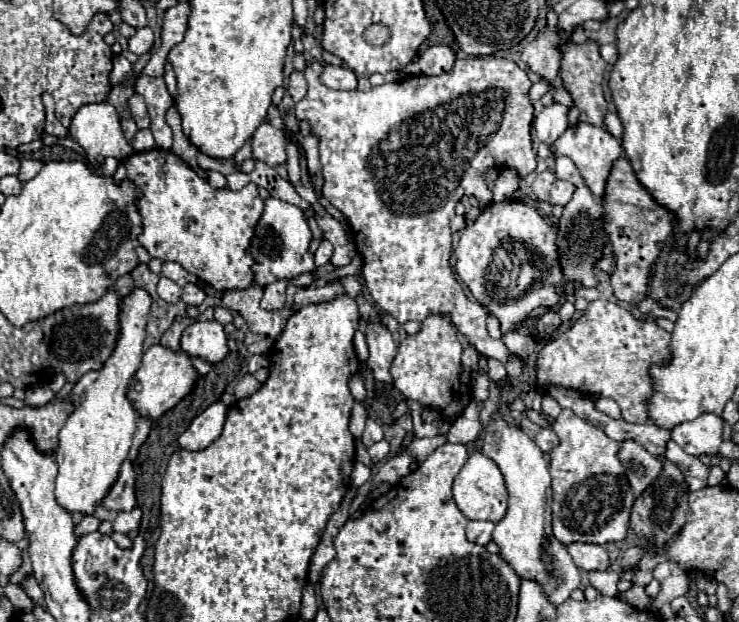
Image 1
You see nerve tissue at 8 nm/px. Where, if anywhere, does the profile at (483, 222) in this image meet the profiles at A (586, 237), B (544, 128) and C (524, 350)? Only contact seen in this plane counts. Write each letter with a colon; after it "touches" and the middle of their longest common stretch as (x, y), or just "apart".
A: touches (558, 257)
B: apart
C: touches (511, 330)

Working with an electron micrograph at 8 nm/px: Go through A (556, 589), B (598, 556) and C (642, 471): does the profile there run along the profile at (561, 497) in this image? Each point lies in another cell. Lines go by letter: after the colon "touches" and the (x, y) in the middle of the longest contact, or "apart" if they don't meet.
A: touches (551, 508)
B: touches (586, 543)
C: touches (624, 472)

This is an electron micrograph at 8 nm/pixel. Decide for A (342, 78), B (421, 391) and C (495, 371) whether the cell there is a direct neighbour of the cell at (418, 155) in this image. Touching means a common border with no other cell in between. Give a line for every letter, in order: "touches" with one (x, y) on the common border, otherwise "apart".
A: touches (331, 87)
B: touches (448, 319)
C: touches (497, 359)

